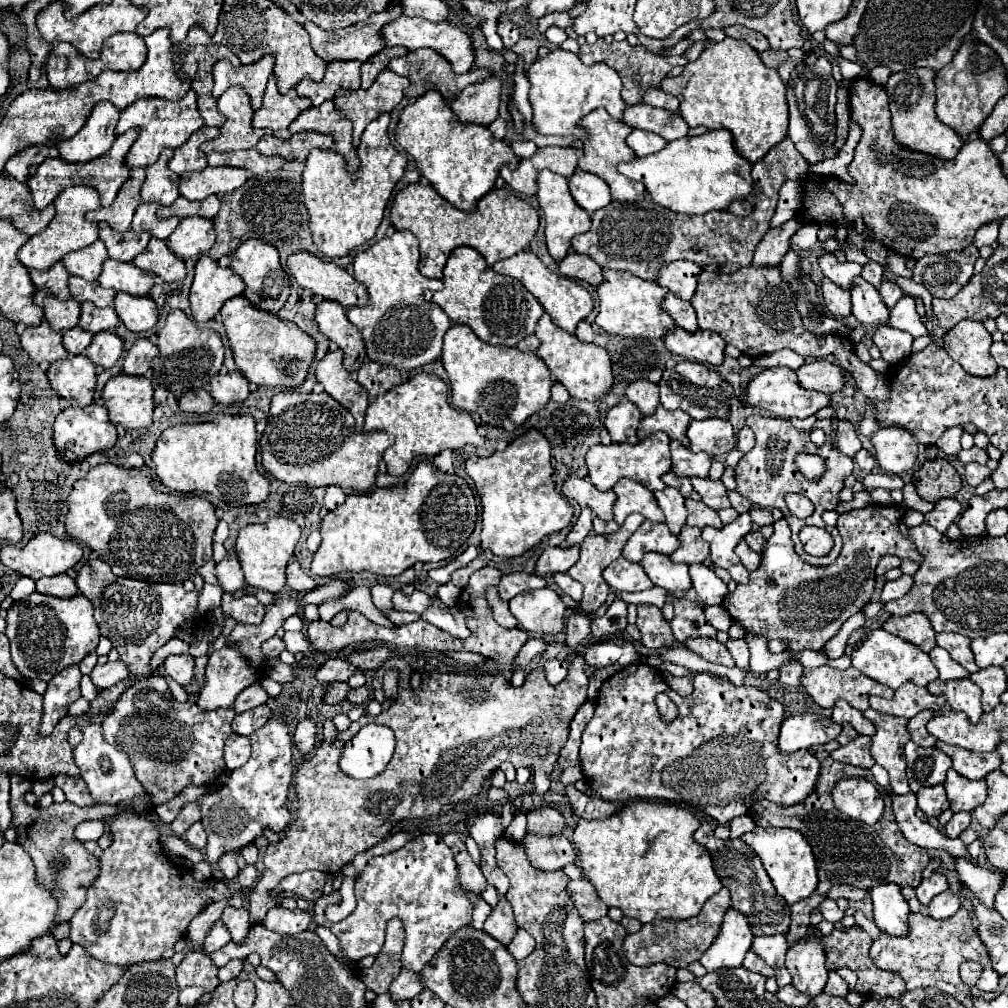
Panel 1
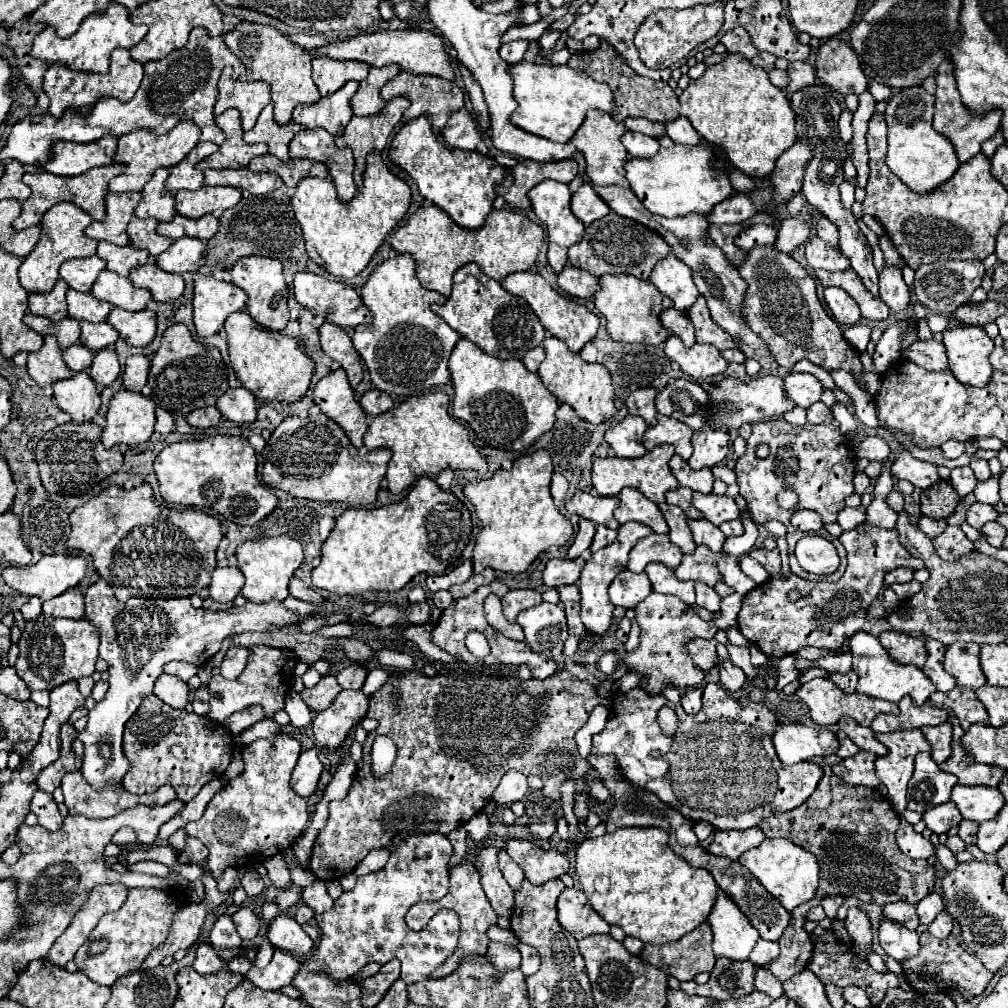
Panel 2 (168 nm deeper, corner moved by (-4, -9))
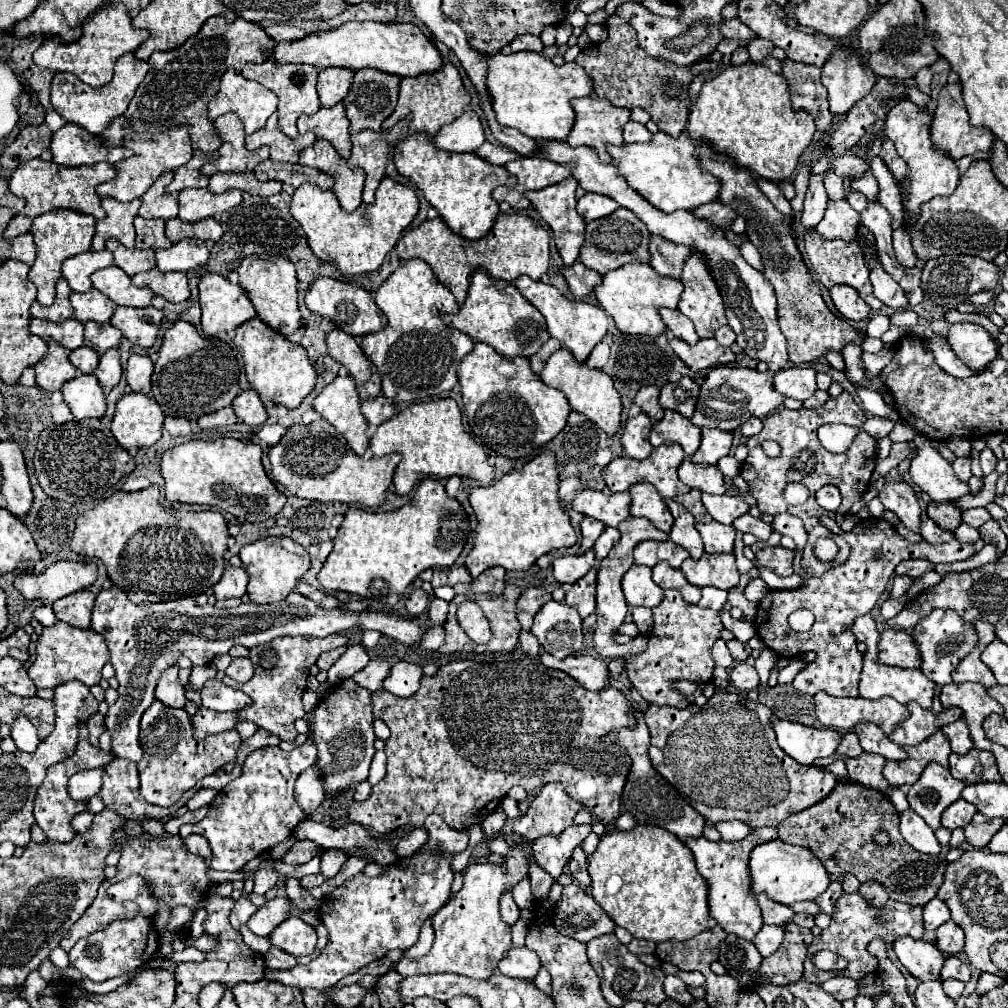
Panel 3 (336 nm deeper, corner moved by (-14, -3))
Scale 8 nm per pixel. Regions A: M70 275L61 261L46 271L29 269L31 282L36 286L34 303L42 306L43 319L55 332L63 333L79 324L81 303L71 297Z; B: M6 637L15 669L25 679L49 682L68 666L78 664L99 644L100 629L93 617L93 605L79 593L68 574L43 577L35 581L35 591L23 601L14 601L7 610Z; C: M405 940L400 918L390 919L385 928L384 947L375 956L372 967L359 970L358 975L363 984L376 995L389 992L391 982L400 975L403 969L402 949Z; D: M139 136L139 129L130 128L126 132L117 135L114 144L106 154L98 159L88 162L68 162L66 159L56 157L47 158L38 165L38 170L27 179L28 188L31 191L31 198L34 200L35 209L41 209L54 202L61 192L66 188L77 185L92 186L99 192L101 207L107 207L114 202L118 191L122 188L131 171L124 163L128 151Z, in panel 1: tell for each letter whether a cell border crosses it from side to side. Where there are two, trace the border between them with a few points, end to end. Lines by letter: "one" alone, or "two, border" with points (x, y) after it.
A: two, border (36, 289), (45, 288), (61, 299), (71, 297)
B: two, border (35, 591), (57, 597), (69, 597), (78, 593)
C: one
D: one

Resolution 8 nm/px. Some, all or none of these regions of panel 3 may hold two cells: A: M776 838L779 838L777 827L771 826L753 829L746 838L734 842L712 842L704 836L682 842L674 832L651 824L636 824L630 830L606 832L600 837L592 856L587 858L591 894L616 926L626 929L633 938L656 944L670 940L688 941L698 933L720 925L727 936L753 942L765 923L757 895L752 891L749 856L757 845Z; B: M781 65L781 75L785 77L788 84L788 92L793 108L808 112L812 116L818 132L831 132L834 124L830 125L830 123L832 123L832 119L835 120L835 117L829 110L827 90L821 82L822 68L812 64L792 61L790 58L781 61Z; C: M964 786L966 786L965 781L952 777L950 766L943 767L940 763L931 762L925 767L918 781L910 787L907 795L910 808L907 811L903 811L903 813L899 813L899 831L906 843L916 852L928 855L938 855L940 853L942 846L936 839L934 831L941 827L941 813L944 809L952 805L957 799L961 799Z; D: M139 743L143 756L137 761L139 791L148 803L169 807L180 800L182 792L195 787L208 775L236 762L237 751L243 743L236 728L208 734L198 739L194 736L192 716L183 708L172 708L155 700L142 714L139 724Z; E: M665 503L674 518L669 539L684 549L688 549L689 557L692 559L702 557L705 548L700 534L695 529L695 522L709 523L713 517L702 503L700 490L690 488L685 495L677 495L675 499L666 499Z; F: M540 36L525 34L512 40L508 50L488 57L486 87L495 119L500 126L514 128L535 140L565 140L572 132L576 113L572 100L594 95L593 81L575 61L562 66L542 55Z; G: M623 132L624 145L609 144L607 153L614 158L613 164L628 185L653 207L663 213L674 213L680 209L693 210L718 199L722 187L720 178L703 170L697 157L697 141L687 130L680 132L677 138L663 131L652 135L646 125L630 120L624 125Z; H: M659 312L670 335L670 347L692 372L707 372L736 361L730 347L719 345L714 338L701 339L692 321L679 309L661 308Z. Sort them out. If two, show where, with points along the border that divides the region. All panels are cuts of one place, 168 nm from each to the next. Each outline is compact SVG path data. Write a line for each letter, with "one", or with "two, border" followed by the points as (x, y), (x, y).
A: two, border (685, 842), (692, 853), (699, 874), (707, 882), (709, 915), (717, 924)
B: one
C: two, border (910, 808), (922, 819), (933, 831)
D: one
E: two, border (673, 499), (681, 504), (693, 516), (695, 521)
F: two, border (507, 50), (514, 52), (531, 50), (541, 53)
G: two, border (653, 135), (646, 142), (624, 142)
H: two, border (670, 337), (682, 338), (690, 344), (700, 340)

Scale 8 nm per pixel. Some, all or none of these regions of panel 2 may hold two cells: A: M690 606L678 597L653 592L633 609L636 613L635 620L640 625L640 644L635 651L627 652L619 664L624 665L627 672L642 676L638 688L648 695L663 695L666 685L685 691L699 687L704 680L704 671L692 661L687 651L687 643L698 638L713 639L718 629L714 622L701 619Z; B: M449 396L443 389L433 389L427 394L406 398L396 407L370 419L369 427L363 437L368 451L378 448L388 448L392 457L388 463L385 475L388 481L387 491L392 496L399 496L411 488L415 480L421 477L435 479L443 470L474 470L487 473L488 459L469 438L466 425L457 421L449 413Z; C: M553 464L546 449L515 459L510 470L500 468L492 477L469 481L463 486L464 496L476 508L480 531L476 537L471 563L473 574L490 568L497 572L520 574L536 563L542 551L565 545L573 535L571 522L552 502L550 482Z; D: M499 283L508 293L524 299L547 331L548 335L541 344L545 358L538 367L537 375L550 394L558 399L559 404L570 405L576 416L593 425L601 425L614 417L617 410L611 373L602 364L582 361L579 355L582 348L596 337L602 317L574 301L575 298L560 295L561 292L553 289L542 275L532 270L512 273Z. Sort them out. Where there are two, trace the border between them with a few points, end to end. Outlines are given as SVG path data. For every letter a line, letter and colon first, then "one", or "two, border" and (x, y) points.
A: one
B: one
C: one
D: two, border (548, 335), (556, 336), (573, 352), (578, 354)

